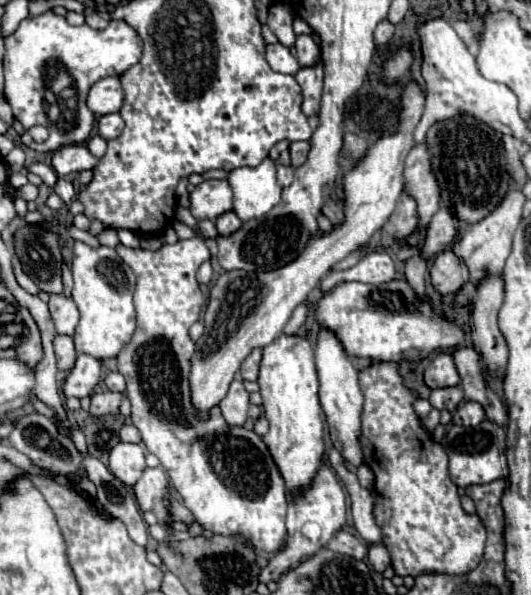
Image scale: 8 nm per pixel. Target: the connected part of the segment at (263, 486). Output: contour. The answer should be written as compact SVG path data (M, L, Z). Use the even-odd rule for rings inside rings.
M192 237L186 241L176 241L172 245L164 243L160 251L152 253L146 249L128 249L118 245L118 255L136 275L136 331L134 337L124 349L118 353L118 373L126 379L126 395L132 401L132 421L138 427L146 449L156 455L166 469L170 483L182 497L184 505L194 513L194 519L208 531L220 535L240 533L252 541L258 551L274 553L280 549L286 537L286 495L284 481L264 445L262 437L246 427L230 427L226 425L218 407L208 411L206 419L200 419L198 409L192 405L190 397L190 357L194 355L194 341L188 335L188 329L198 321L204 297L200 293L196 271L204 261L210 261L210 251L200 237Z

